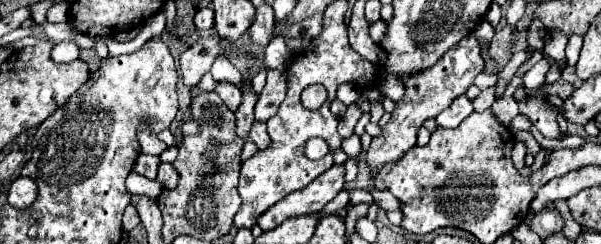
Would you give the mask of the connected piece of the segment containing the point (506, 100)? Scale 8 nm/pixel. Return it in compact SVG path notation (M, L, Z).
M517 77L507 86L504 96L495 100L492 104L492 110L497 120L506 127L519 114L519 106L514 99L514 93L520 87L524 87L523 79L522 77Z

